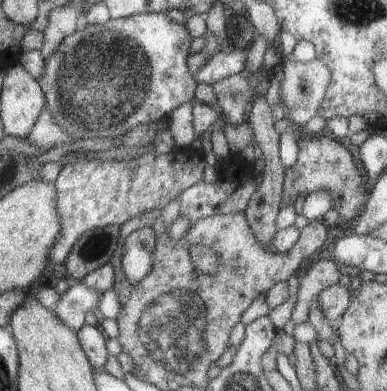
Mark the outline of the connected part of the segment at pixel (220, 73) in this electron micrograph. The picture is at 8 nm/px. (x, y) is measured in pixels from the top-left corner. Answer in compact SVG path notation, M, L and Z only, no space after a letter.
M248 47L240 50L234 48L230 54L215 51L206 59L206 63L200 66L196 73L191 74L191 76L196 83L212 85L230 74L244 74L242 67L244 67L247 51Z

